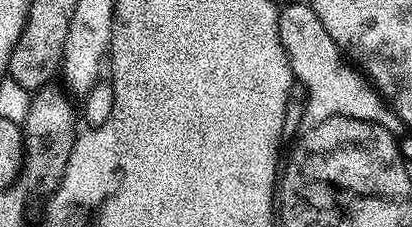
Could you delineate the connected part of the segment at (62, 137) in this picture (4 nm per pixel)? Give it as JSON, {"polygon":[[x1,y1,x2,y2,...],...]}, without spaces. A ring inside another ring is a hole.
{"polygon":[[48,84,34,91,30,95,31,103,26,103,25,113,21,118,23,127,23,168,27,176,31,176,35,182,60,182,63,181,63,173,69,164,71,149,77,137,75,130,75,118,77,122,77,110,71,107,72,99,66,93]]}

